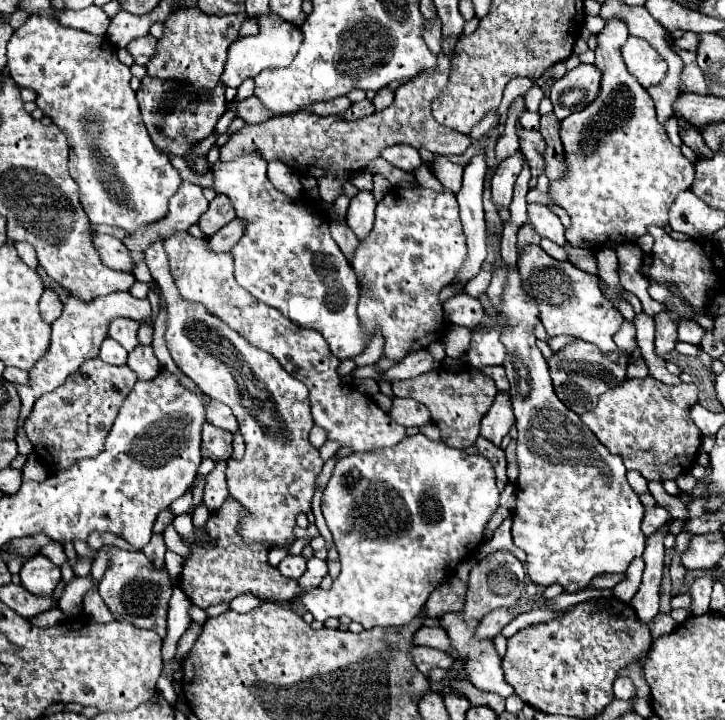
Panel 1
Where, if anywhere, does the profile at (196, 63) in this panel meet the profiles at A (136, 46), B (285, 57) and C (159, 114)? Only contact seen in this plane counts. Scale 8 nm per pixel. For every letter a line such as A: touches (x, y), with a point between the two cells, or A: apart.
A: touches (153, 53)
B: touches (226, 60)
C: touches (184, 80)

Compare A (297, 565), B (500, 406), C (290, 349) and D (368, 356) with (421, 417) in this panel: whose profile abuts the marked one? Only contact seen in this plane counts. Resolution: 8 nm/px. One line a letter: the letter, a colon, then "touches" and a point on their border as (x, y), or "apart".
A: apart
B: apart
C: touches (396, 420)
D: apart

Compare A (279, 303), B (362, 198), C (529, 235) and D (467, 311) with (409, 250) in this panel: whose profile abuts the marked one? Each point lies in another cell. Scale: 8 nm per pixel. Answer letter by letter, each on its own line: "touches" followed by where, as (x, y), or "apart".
A: touches (357, 302)
B: touches (373, 223)
C: apart
D: touches (443, 313)

